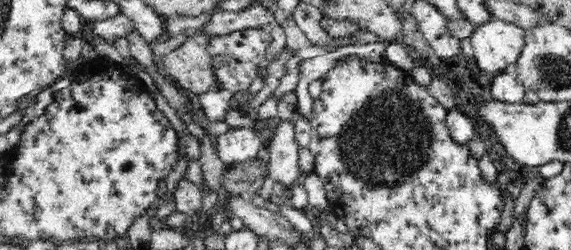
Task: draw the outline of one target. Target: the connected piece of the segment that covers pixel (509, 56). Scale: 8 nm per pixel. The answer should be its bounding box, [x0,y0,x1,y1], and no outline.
[469,18,527,75]

